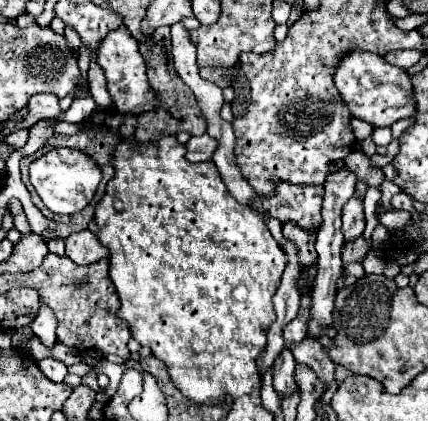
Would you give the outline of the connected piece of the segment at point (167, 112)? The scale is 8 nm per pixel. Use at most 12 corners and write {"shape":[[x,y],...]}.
{"shape":[[170,27],[140,43],[158,109],[136,139],[206,133],[206,119],[172,65]]}

